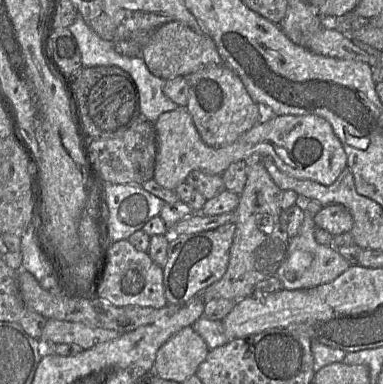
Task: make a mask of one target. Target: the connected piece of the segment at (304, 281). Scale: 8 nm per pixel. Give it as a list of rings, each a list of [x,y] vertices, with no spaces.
[[[307,209],[304,210],[304,221],[296,236],[290,239],[286,257],[276,272],[284,289],[309,289],[330,283],[351,266],[333,246],[324,246],[316,241],[313,216]]]

